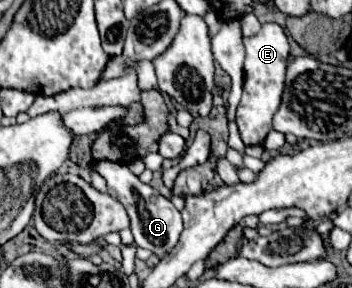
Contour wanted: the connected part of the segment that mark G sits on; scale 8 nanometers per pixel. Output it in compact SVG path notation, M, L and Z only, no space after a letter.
M102 160L102 162L94 164L94 170L100 172L106 178L106 182L108 182L108 194L112 198L118 198L124 204L124 208L128 210L130 228L132 228L136 246L150 250L158 258L162 258L164 254L168 254L176 246L178 236L182 232L182 216L172 206L172 202L168 198L164 198L152 186L140 182L138 176L132 174L126 164L114 164L114 162Z

